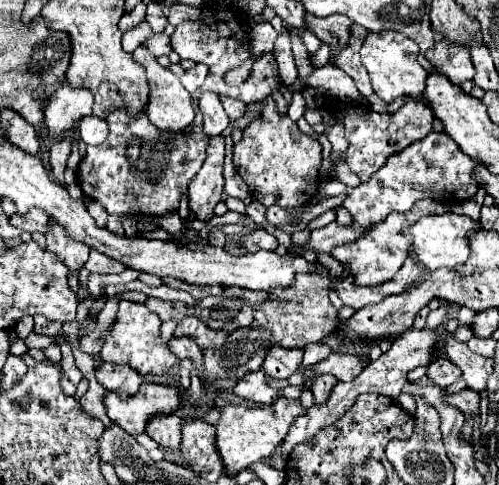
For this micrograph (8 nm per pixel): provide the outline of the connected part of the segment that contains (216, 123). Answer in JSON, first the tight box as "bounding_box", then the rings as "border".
{"bounding_box":[199,93,229,137],"border":[[[203,93],[199,99],[199,109],[203,113],[203,131],[209,137],[221,135],[221,131],[227,129],[229,117],[219,101],[219,95],[215,93]]]}

